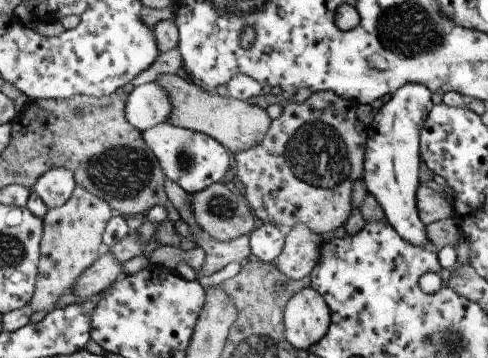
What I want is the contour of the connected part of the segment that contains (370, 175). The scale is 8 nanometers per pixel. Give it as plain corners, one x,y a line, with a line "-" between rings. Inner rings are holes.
408,83
400,87
367,126
362,174
368,192
380,203
387,222
406,242
419,247
430,243
426,236
426,225
418,214
416,193
421,185
420,131
433,106
428,87
420,83

